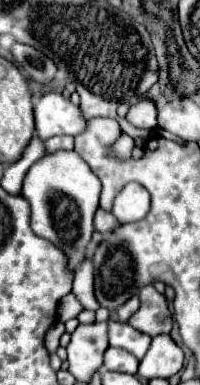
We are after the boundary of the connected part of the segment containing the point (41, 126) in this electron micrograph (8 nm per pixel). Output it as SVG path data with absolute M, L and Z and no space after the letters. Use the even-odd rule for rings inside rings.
M46 93L34 107L36 135L46 141L54 135L78 135L86 129L82 111L70 99L60 93Z

